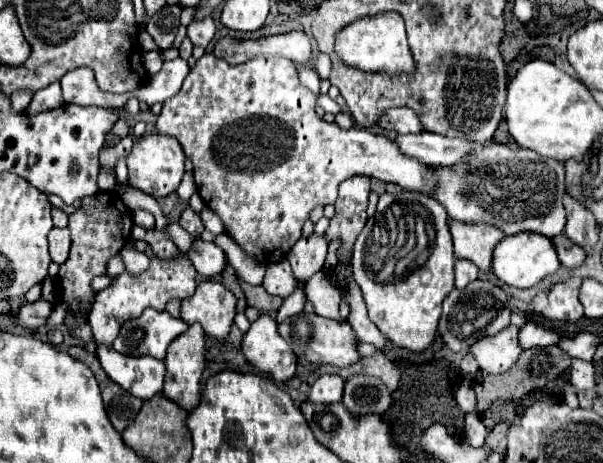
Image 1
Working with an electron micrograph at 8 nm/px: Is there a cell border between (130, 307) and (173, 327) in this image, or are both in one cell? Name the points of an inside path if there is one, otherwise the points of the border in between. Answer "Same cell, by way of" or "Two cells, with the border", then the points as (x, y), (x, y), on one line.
Two cells, with the border (112, 348), (112, 344), (119, 337), (122, 326), (126, 322), (139, 318), (147, 307), (152, 307), (159, 311), (164, 311), (165, 309)

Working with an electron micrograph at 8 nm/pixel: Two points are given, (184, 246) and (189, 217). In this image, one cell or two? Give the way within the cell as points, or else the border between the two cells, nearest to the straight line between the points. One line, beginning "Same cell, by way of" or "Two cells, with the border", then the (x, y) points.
Two cells, with the border (178, 223), (180, 224), (180, 226), (182, 226), (182, 228), (184, 228), (184, 230), (186, 230), (186, 232), (189, 232), (192, 236), (196, 238)

